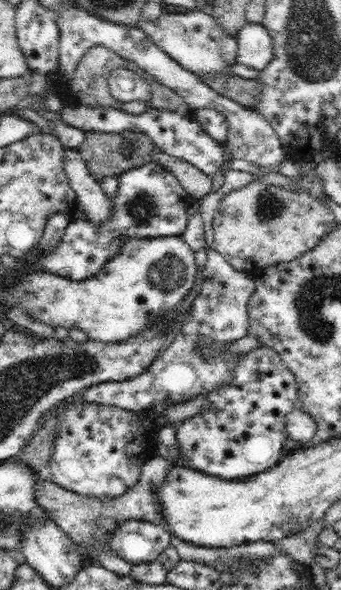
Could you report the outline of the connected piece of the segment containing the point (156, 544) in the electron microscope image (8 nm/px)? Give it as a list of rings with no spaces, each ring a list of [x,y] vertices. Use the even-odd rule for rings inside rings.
[[[141,520],[120,522],[107,539],[108,549],[133,567],[151,563],[171,544],[172,535],[166,527]]]

